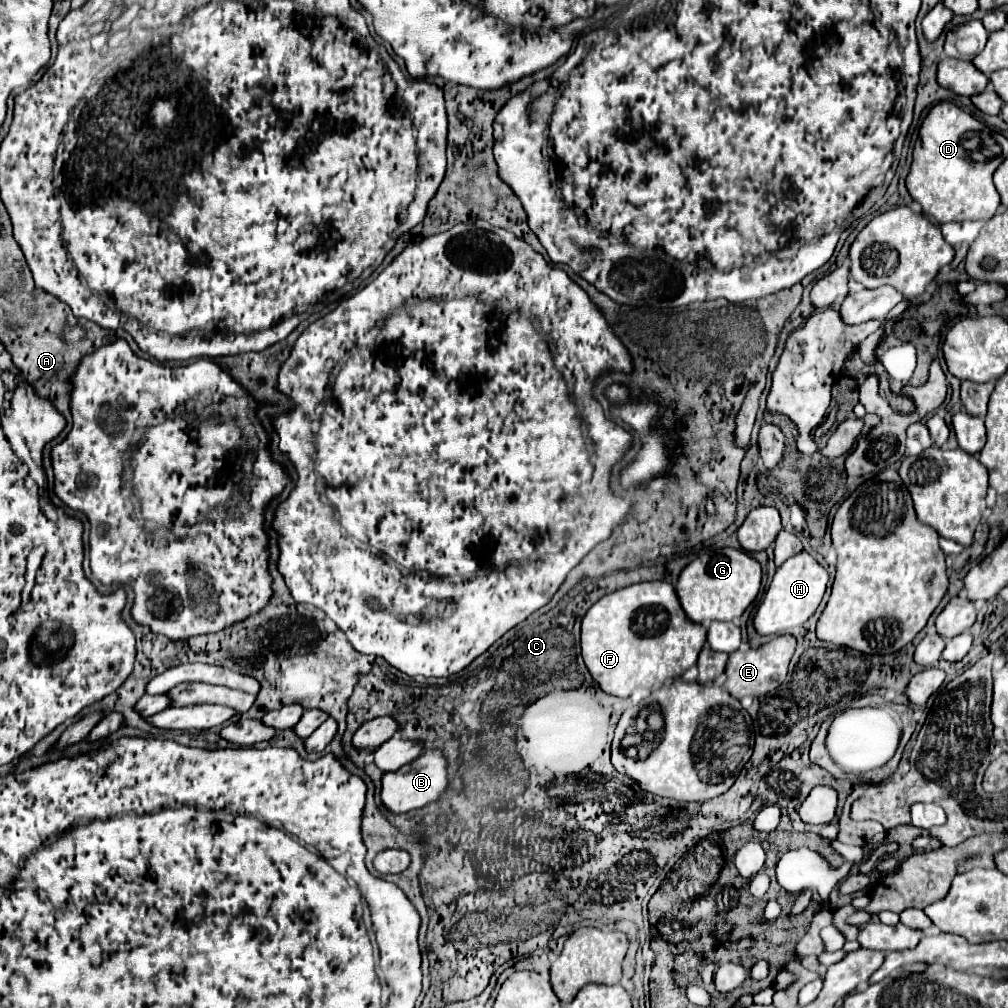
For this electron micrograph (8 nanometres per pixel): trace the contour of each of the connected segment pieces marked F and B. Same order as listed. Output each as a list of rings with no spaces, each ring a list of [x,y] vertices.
[[[662,580],[640,582],[606,594],[582,618],[582,658],[600,688],[612,696],[628,698],[634,688],[658,686],[670,678],[682,676],[684,670],[696,664],[698,654],[706,642],[706,628],[692,622],[674,592],[674,586]]]
[[[438,748],[426,750],[422,754],[422,758],[402,766],[402,770],[384,774],[384,778],[382,778],[382,802],[394,814],[418,810],[418,808],[424,808],[426,804],[438,802],[444,796],[444,792],[448,790],[448,784],[450,784],[450,780],[448,780],[448,760],[446,760],[444,752],[438,750]]]

